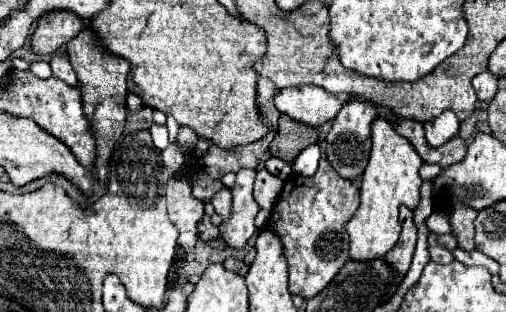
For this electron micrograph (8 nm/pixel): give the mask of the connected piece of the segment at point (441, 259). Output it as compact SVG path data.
M429 234L429 254L431 254L431 260L437 262L437 264L451 264L453 262L453 254L445 248L441 248L439 244L435 244L435 234Z

